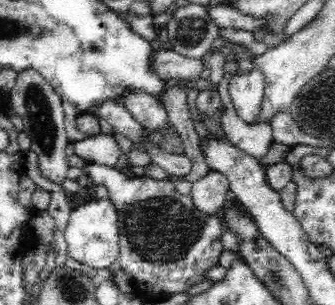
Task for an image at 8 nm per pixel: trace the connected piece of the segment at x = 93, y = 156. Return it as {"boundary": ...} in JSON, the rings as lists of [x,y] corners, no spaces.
{"boundary":[[[98,134],[85,141],[77,141],[74,143],[74,151],[86,163],[97,163],[110,168],[118,167],[116,163],[123,154],[111,134]]]}

